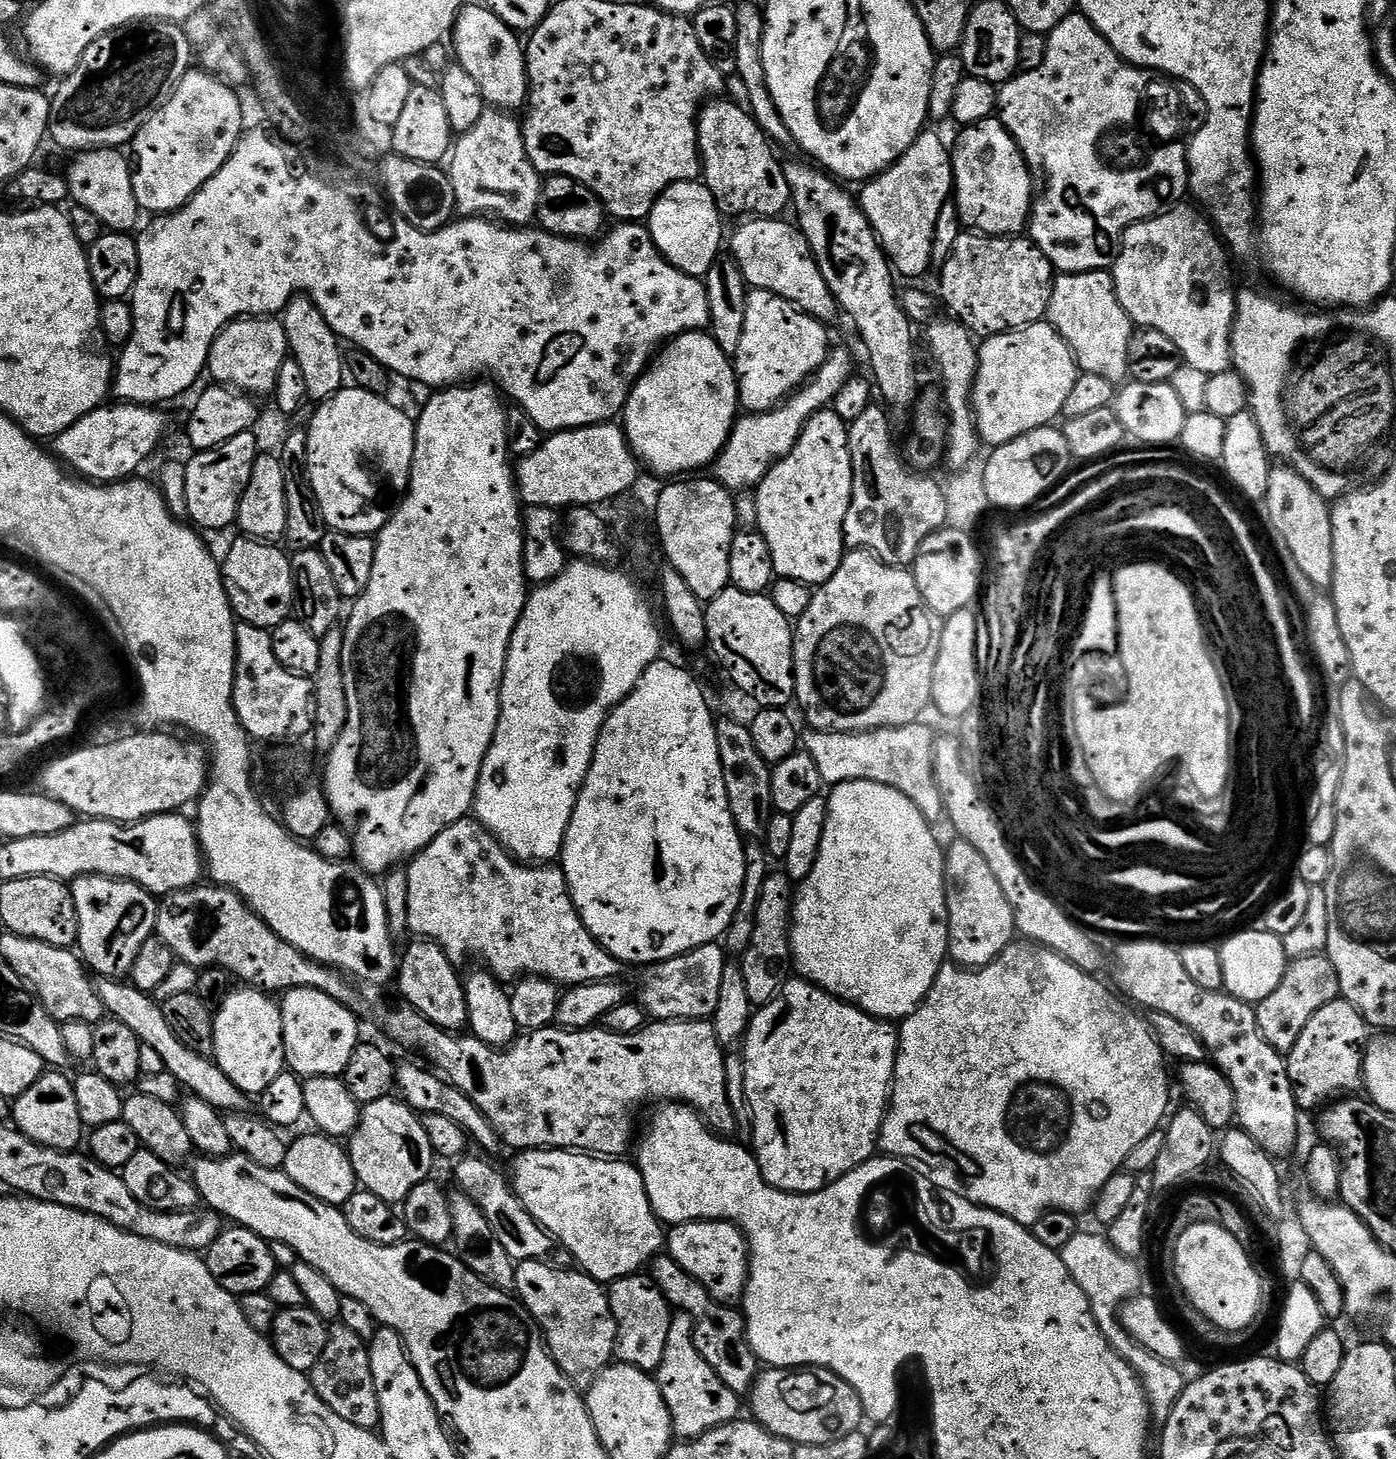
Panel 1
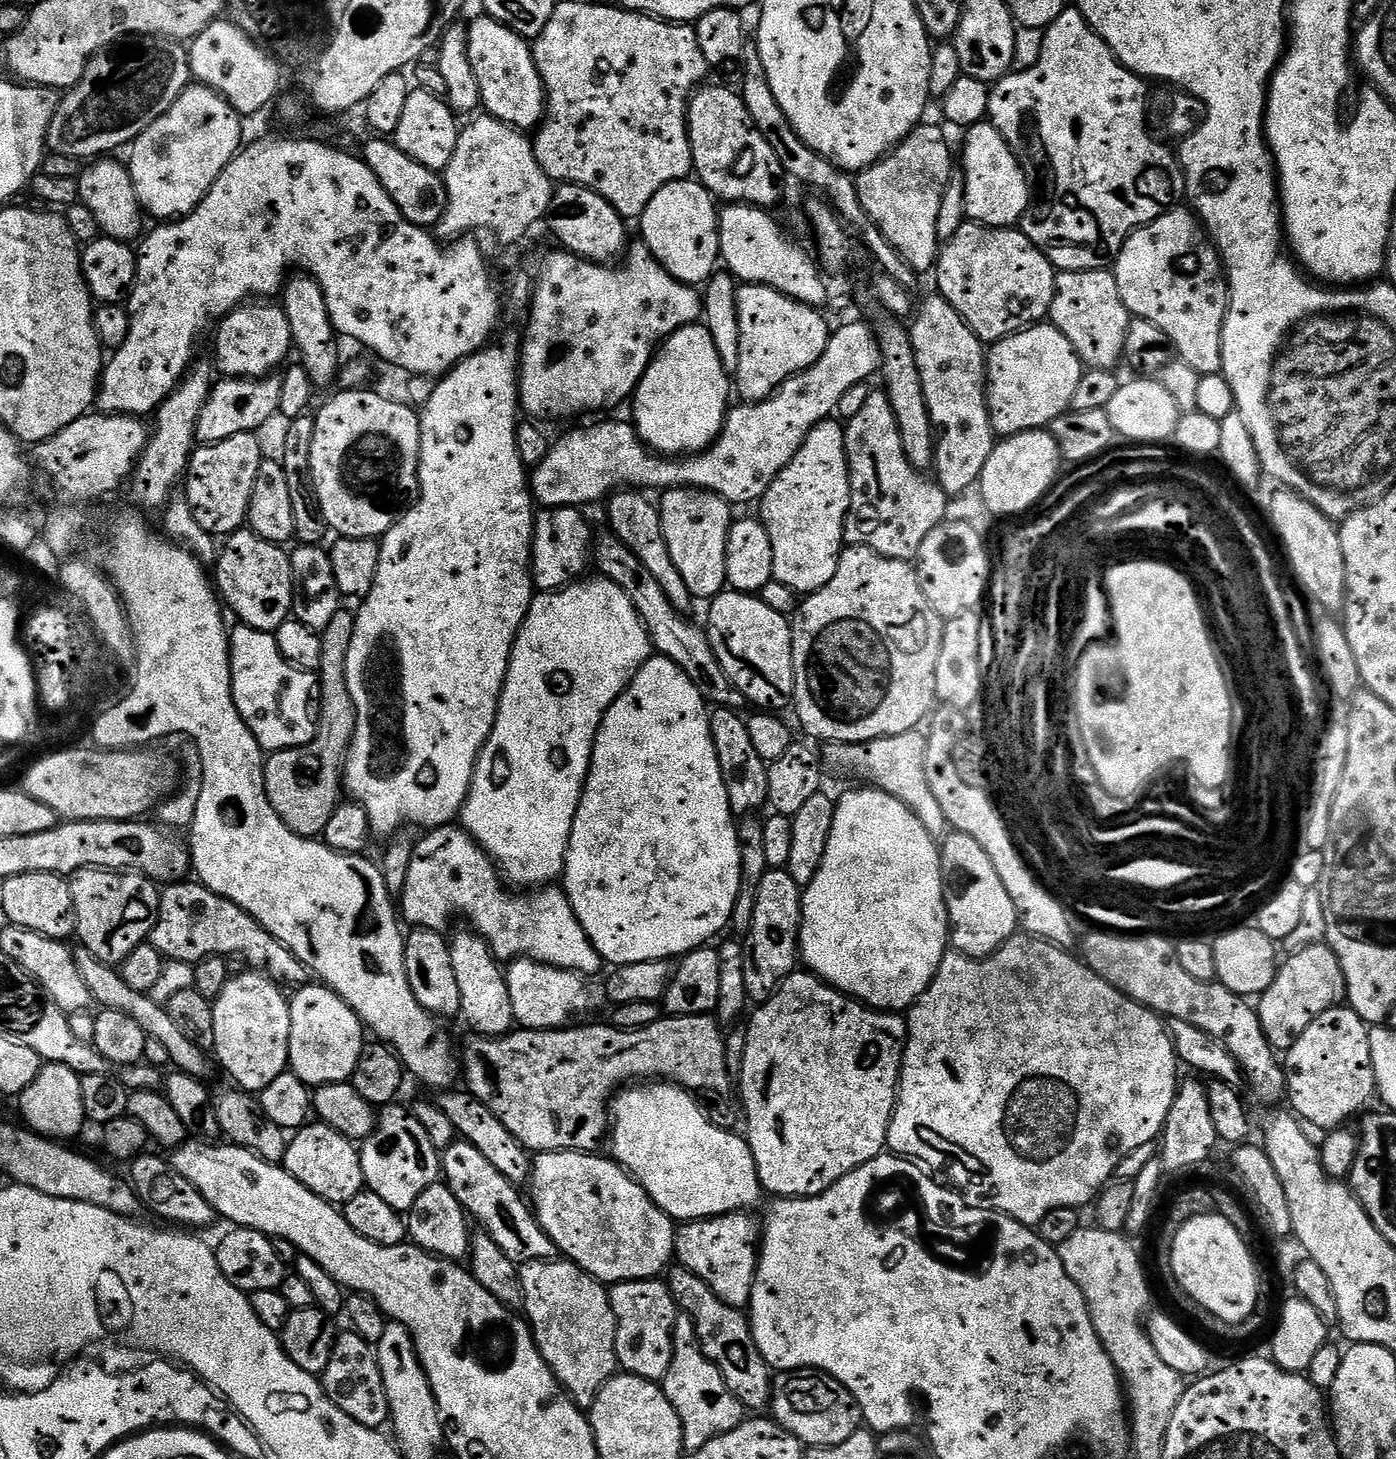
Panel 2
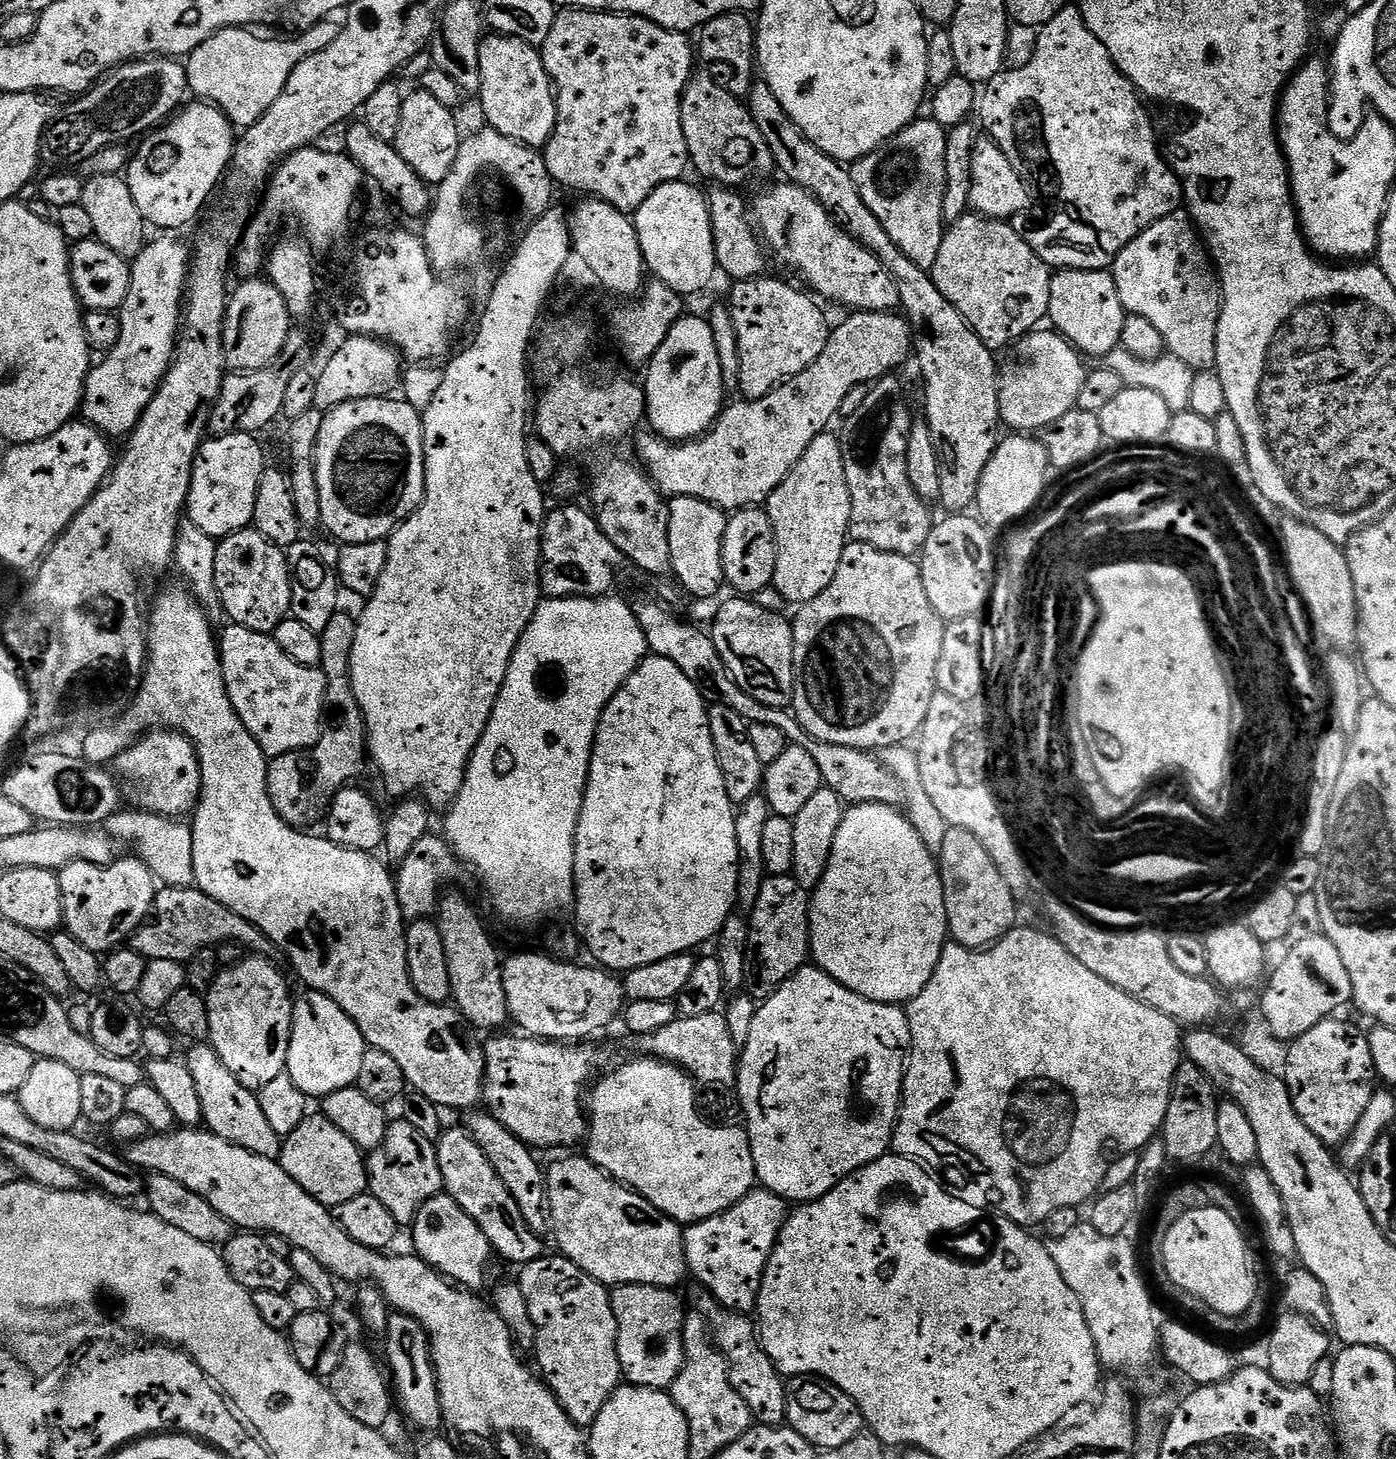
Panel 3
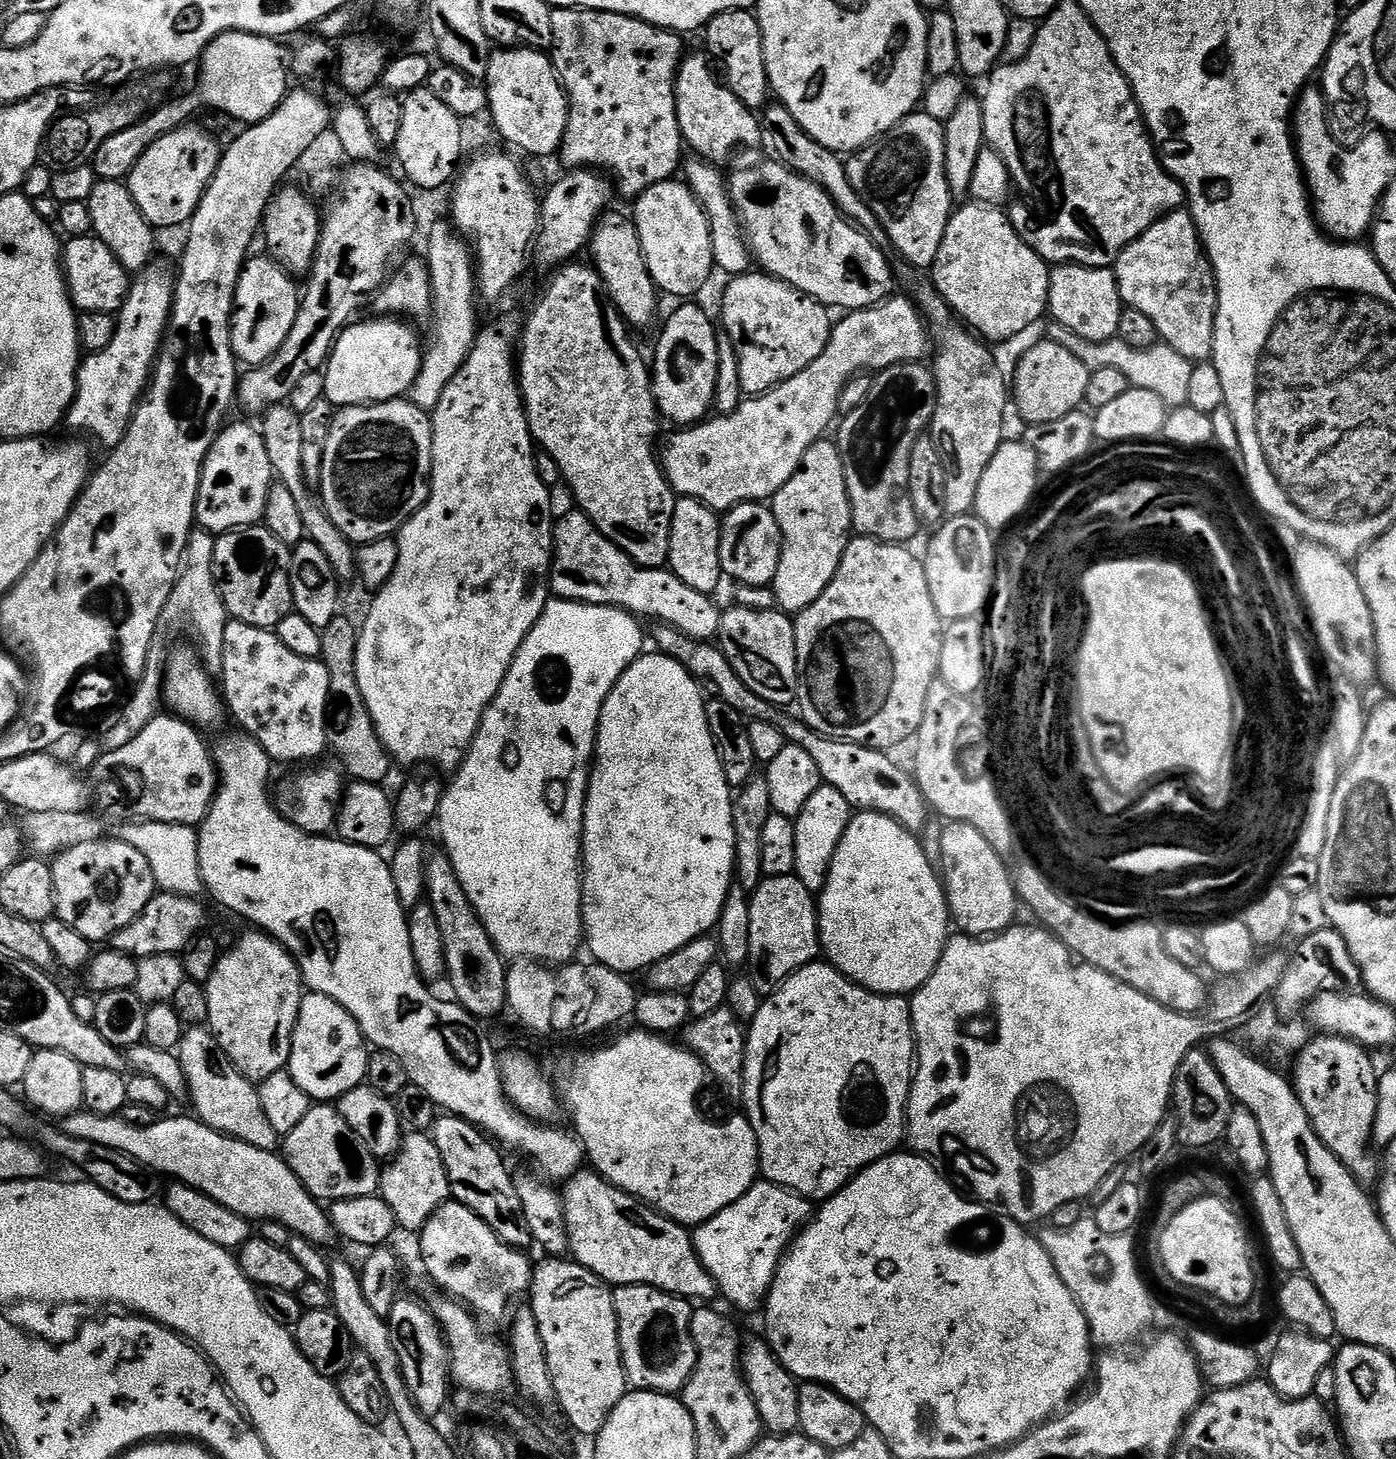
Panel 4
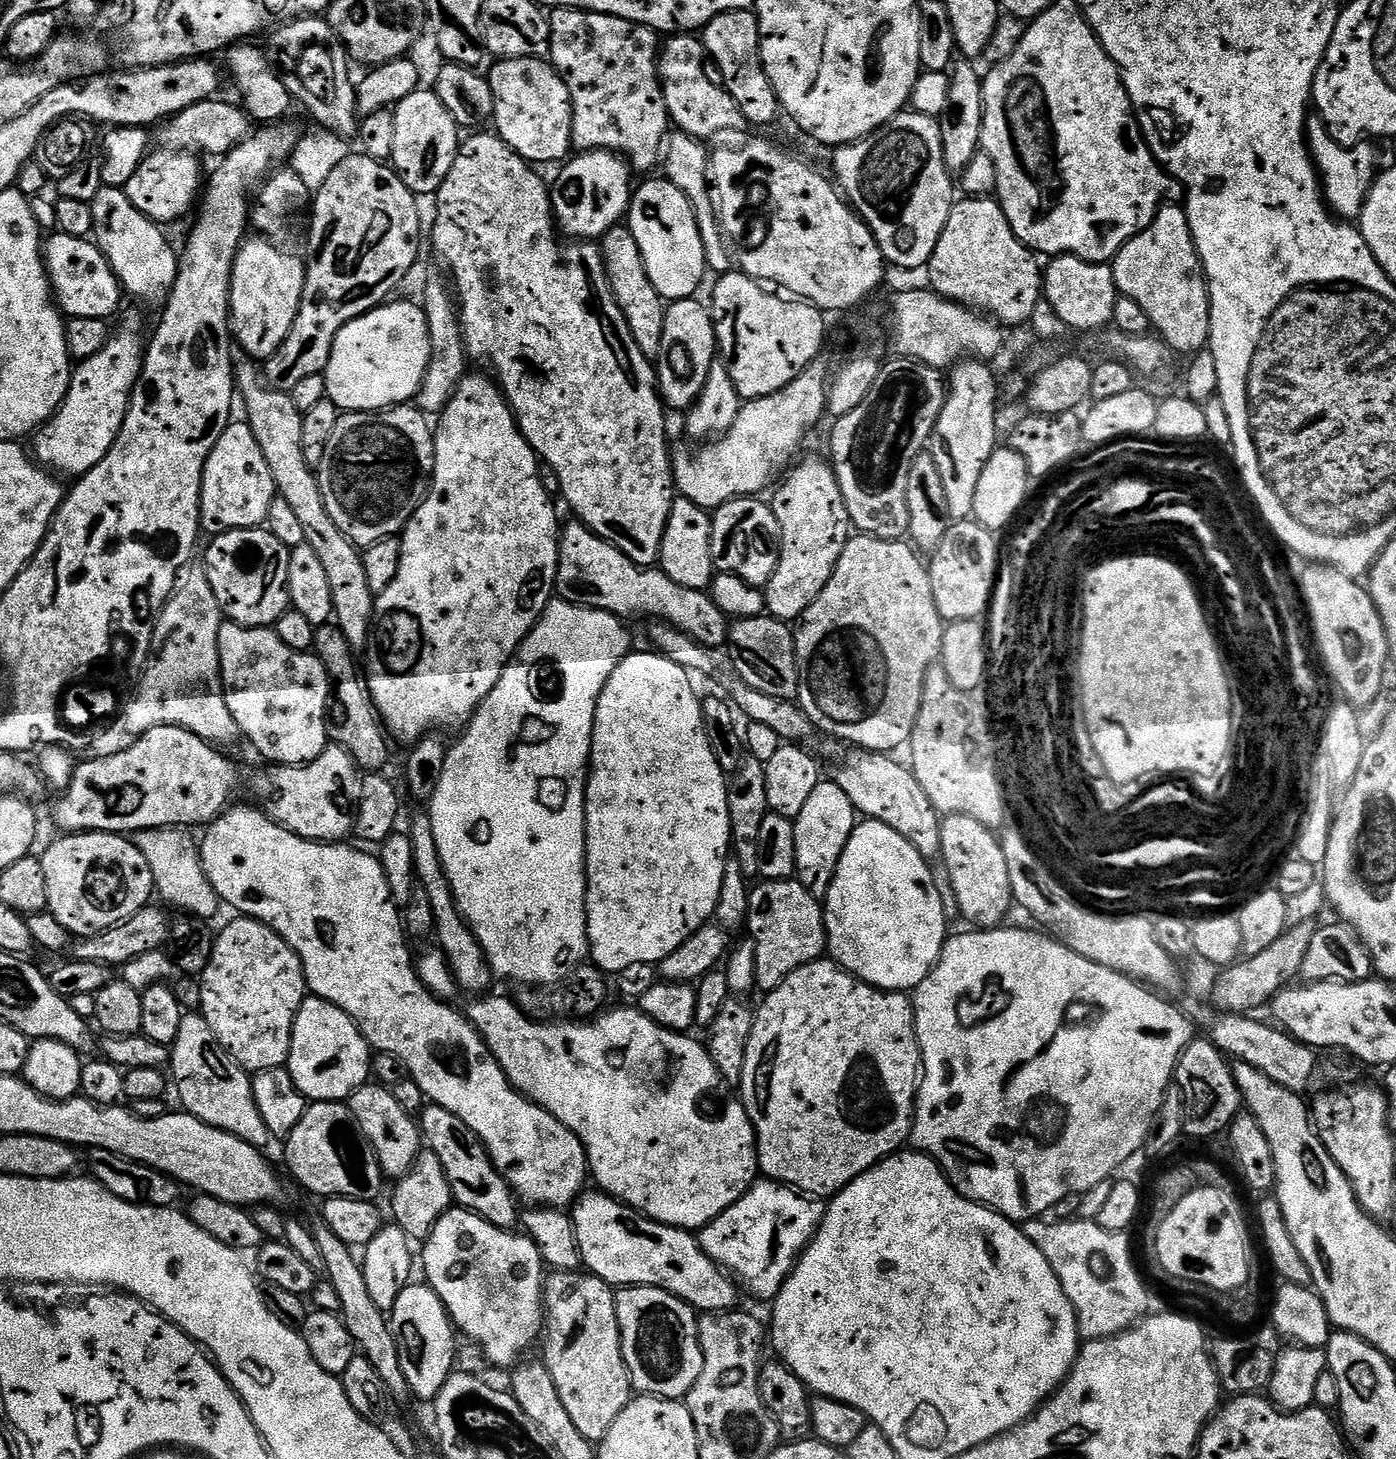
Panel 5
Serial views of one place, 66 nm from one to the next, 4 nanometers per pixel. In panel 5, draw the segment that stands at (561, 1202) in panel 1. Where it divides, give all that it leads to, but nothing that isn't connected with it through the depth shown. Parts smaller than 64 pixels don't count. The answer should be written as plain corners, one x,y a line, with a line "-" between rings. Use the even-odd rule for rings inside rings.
588,1190
575,1201
570,1212
572,1225
576,1231
576,1241
583,1267
591,1275
605,1280
607,1284
622,1288
661,1288
701,1313
726,1312
737,1307
735,1283
700,1249
700,1241
691,1231
672,1228
669,1224
659,1224
649,1220
626,1204
621,1204
613,1196
599,1190

